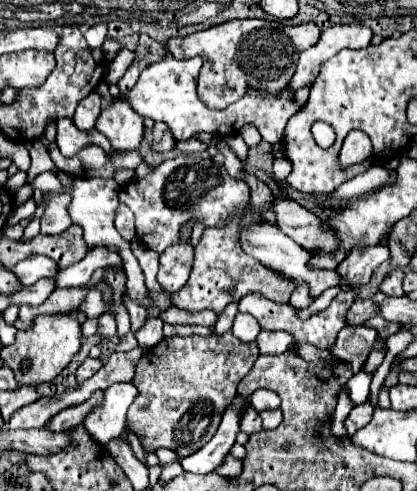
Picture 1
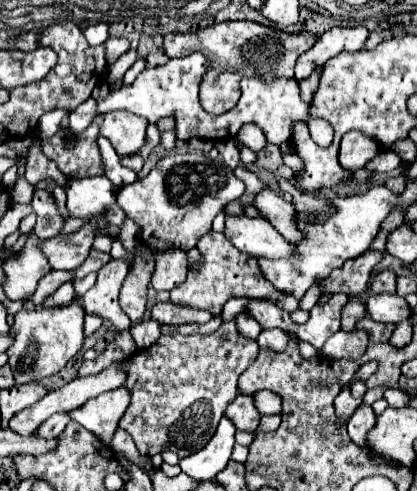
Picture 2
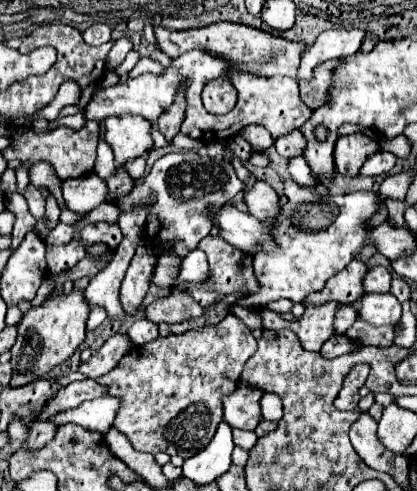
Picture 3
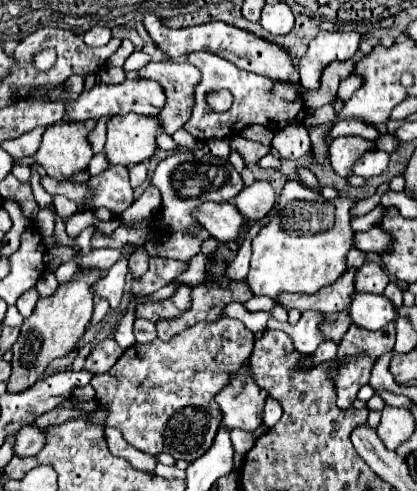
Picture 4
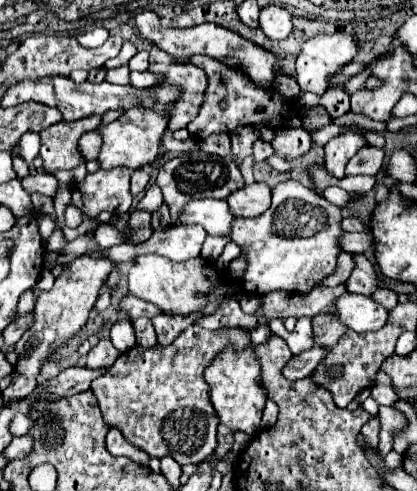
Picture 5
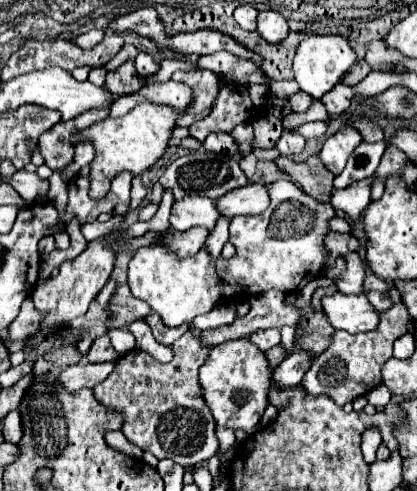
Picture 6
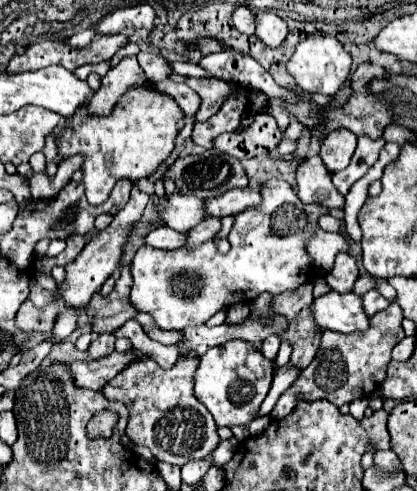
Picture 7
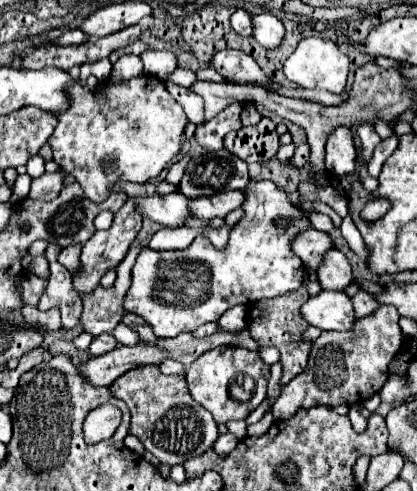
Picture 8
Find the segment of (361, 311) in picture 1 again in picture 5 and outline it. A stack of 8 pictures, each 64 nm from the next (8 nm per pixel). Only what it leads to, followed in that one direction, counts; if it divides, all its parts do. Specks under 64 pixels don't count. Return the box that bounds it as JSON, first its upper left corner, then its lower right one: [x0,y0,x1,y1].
[312,314,346,348]

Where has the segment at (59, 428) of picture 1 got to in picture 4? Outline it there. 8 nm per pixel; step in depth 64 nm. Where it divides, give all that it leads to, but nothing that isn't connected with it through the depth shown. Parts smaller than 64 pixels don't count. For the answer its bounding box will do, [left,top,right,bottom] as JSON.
[14,426,44,456]

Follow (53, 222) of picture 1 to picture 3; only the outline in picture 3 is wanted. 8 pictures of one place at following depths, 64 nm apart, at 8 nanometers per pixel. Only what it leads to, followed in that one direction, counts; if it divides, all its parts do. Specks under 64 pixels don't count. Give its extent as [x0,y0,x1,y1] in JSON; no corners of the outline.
[24,186,50,238]

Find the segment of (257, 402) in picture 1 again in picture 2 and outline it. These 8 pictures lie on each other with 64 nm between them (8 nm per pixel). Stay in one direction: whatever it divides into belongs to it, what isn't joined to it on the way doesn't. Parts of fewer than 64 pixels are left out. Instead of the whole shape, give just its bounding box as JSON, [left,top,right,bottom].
[256,390,280,414]

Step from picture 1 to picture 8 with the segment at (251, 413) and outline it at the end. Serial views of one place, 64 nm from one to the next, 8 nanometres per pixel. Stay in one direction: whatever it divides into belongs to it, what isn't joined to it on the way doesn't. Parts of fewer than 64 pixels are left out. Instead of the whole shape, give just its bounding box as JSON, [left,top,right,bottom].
[186,346,270,424]

